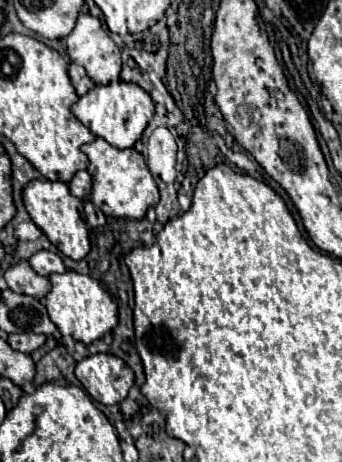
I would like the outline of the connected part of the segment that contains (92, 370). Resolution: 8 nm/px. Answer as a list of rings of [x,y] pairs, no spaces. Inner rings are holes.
[[[89,355],[77,363],[75,375],[87,393],[103,403],[115,405],[123,401],[135,381],[131,367],[115,355]]]

